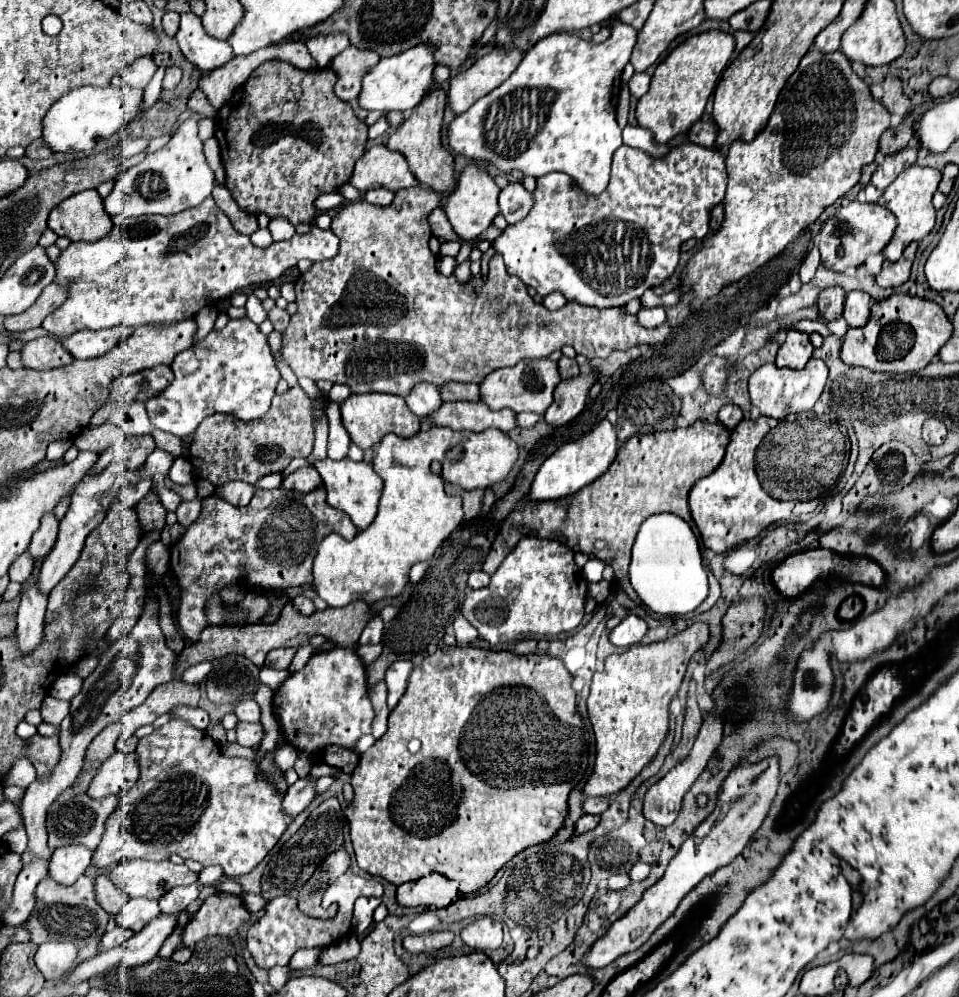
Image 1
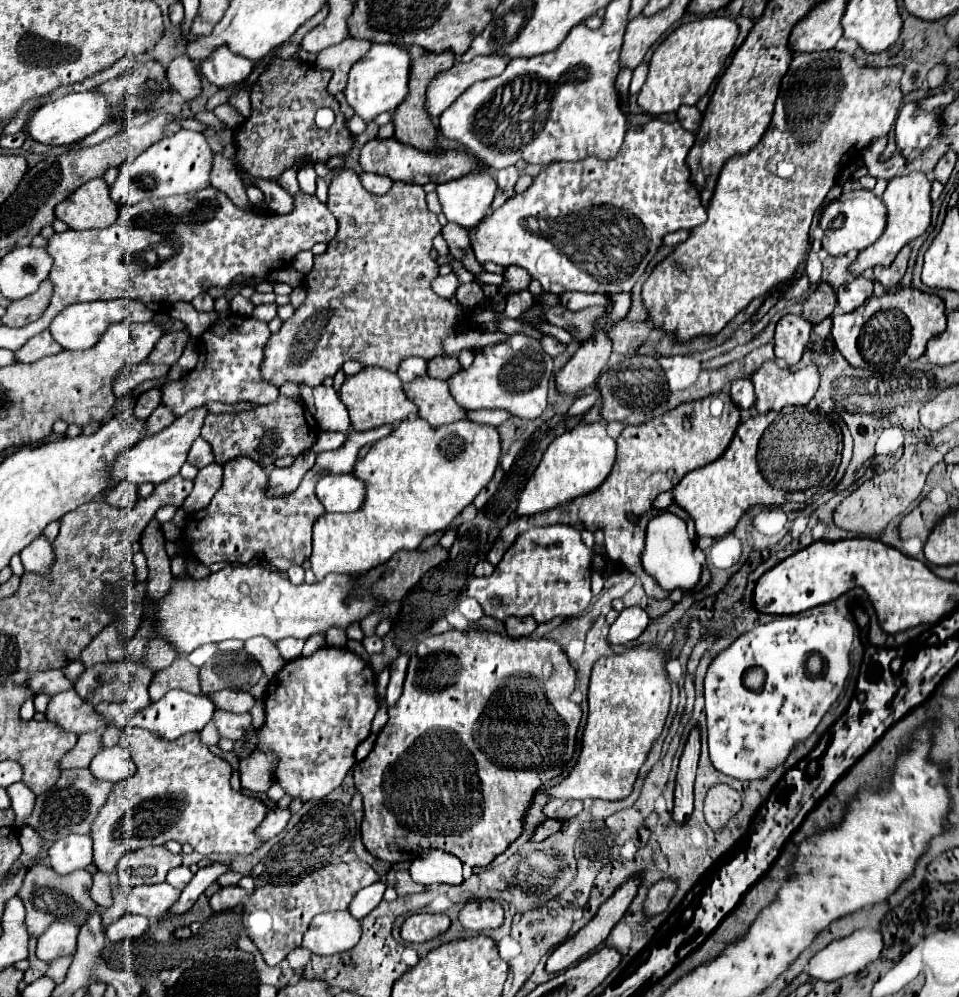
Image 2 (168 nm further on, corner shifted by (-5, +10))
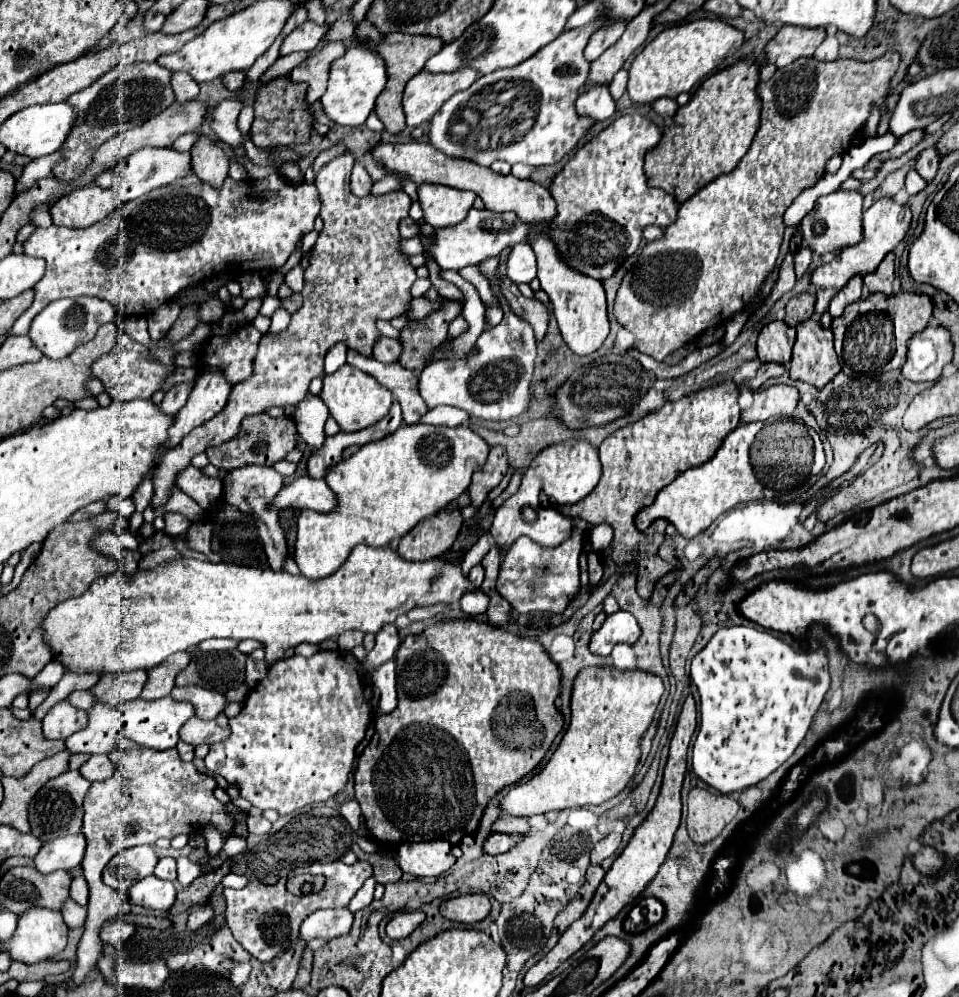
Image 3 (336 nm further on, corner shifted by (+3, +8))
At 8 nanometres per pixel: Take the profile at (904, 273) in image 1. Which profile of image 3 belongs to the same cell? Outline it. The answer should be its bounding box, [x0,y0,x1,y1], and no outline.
[863,252,895,296]

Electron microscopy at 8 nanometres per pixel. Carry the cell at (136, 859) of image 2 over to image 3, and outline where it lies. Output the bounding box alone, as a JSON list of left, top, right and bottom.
[105,846,159,892]

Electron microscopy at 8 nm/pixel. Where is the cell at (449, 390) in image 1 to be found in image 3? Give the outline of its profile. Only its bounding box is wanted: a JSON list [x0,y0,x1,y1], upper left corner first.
[401,300,463,372]

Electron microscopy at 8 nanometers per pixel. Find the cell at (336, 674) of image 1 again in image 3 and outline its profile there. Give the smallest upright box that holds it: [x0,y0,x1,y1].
[205,650,371,816]

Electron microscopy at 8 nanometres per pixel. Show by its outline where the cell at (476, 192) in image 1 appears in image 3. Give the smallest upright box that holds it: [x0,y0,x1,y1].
[417,184,477,228]

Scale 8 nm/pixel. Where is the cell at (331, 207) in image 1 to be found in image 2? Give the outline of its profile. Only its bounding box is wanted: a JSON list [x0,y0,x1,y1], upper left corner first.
[297,166,317,194]

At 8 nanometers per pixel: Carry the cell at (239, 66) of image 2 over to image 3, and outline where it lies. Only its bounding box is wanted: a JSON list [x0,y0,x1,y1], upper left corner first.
[223,70,245,92]

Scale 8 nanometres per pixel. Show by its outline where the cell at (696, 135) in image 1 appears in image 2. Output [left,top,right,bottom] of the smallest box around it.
[677,106,701,132]

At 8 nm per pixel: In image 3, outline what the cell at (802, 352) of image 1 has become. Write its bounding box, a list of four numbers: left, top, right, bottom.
[757,320,795,366]

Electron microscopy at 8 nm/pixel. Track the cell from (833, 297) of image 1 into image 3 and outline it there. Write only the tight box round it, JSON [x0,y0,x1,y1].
[785,292,815,326]

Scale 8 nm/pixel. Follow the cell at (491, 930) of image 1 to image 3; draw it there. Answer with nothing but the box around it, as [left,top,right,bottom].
[441,894,491,924]

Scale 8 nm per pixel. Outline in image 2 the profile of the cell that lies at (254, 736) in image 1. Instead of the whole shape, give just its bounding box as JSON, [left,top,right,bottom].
[213,710,251,740]

